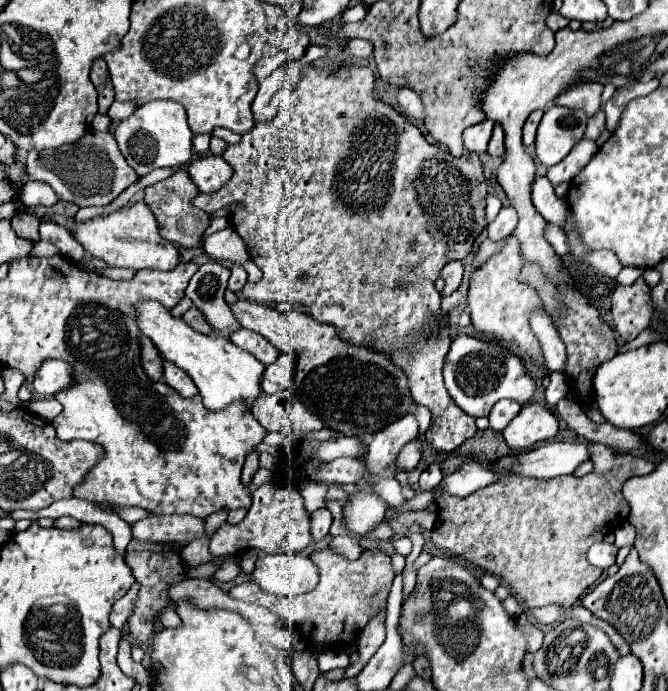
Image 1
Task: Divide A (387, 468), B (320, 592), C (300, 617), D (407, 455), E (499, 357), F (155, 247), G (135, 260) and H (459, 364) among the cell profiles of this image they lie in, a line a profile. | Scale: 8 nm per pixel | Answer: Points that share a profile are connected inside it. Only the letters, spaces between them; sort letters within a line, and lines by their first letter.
A
B C
D
E H
F G

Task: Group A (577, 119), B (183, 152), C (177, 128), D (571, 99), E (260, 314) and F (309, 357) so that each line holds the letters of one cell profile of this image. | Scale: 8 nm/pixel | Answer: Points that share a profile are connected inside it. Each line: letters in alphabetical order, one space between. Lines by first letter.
A
B C
D
E F

